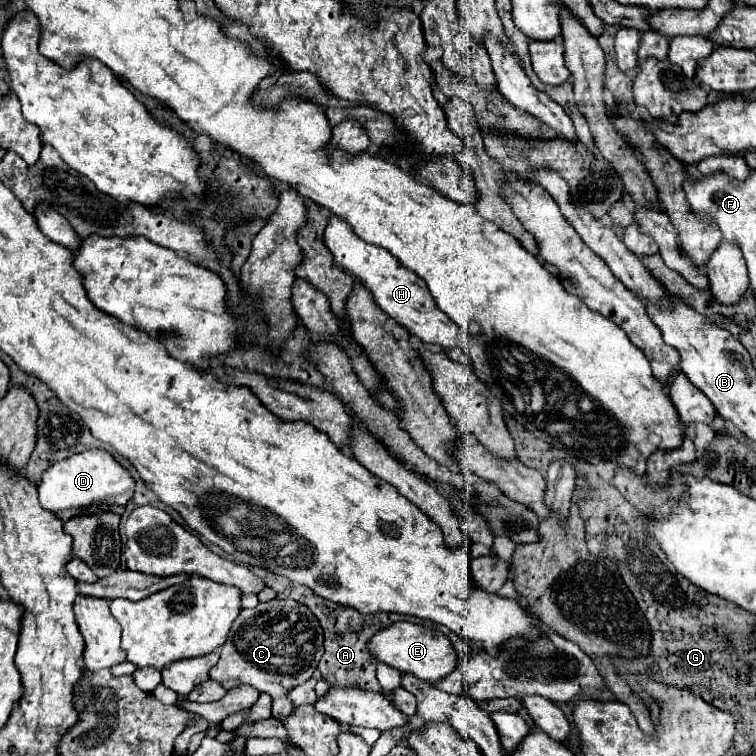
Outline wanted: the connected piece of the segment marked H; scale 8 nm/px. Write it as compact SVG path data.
M337 216L329 218L327 230L325 230L325 246L331 250L335 264L345 268L345 272L349 272L351 276L359 278L371 290L377 306L383 312L387 312L395 322L405 326L411 336L417 336L423 344L439 346L441 350L457 346L457 340L455 340L457 324L451 322L449 316L443 314L435 306L433 296L429 294L425 282L417 274L413 274L411 270L401 266L397 262L397 258L393 258L383 248L357 238L351 232L351 228L345 222L341 222Z

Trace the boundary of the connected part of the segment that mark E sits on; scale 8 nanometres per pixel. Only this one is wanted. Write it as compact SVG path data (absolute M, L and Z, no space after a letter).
M397 622L377 632L369 642L369 650L373 650L373 656L379 662L385 662L399 672L411 672L419 680L425 680L431 684L443 680L457 666L457 652L445 634L439 636L433 628L411 624L411 622Z

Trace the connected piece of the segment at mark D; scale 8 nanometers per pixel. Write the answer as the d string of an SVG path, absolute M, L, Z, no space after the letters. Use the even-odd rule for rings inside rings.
M85 450L53 464L39 482L41 506L49 512L85 508L95 504L127 504L133 498L135 480L107 450Z

